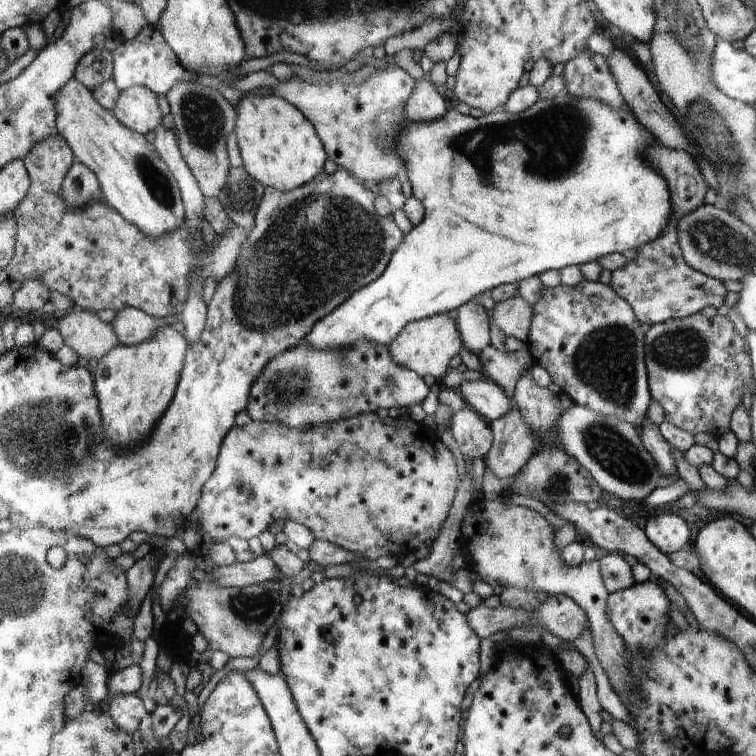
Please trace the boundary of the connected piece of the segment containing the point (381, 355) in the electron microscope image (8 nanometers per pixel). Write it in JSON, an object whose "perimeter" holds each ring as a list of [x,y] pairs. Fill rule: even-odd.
{"perimeter":[[[367,339],[357,341],[351,347],[345,349],[325,349],[321,350],[317,347],[311,346],[306,340],[303,340],[299,345],[294,346],[293,349],[286,350],[285,353],[278,354],[273,361],[269,362],[269,365],[265,367],[261,375],[256,379],[253,384],[252,394],[249,400],[249,406],[246,412],[255,422],[278,422],[286,427],[302,428],[302,426],[320,426],[320,424],[328,424],[328,422],[336,422],[336,420],[342,420],[342,418],[352,418],[352,416],[358,416],[362,412],[374,412],[376,408],[382,408],[382,382],[384,382],[384,408],[387,410],[390,408],[401,408],[406,406],[416,406],[416,404],[423,404],[422,400],[428,396],[428,386],[426,382],[422,380],[422,377],[417,374],[416,371],[410,371],[406,367],[401,367],[389,353],[386,346],[377,342],[371,342]]]}

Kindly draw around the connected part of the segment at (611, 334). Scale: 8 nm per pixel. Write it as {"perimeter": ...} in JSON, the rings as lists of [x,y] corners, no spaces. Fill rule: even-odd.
{"perimeter":[[[583,279],[578,288],[574,286],[560,285],[556,288],[544,288],[541,299],[533,306],[533,318],[529,336],[525,342],[535,365],[544,367],[549,373],[551,381],[561,387],[561,392],[566,392],[575,404],[586,405],[591,410],[603,415],[615,415],[617,418],[628,422],[630,425],[638,428],[645,420],[649,405],[651,404],[652,392],[648,392],[649,374],[646,374],[646,366],[644,366],[644,330],[638,322],[636,312],[629,306],[625,299],[622,299],[611,286],[606,286],[602,282],[593,282]]]}

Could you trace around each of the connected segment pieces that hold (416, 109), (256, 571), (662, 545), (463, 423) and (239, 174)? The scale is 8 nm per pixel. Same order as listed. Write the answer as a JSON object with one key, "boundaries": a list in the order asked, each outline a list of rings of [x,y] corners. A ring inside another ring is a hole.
{"boundaries":[[[[429,76],[417,81],[412,97],[406,102],[404,114],[411,122],[434,121],[447,114],[445,98]]],[[[267,555],[255,558],[255,560],[248,563],[237,561],[231,566],[216,568],[212,575],[219,586],[240,589],[270,580],[278,581],[281,577],[276,564]]],[[[664,512],[647,515],[645,536],[660,550],[668,555],[677,553],[686,546],[690,530],[680,516]]],[[[467,405],[457,412],[452,412],[450,422],[450,431],[468,464],[475,458],[483,458],[492,449],[492,428],[472,407]]],[[[232,166],[226,186],[217,198],[232,223],[249,232],[254,227],[264,189],[258,180],[248,175],[243,166]]]]}

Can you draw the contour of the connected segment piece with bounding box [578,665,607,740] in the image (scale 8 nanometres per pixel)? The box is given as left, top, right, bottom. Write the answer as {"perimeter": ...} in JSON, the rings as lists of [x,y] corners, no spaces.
{"perimeter":[[[590,665],[584,672],[584,675],[578,677],[578,684],[580,686],[580,692],[578,692],[580,706],[582,706],[584,715],[592,724],[594,735],[598,740],[602,740],[602,738],[605,738],[605,735],[601,732],[601,725],[607,717],[603,713],[603,708],[599,704],[596,695],[595,676]]]}

